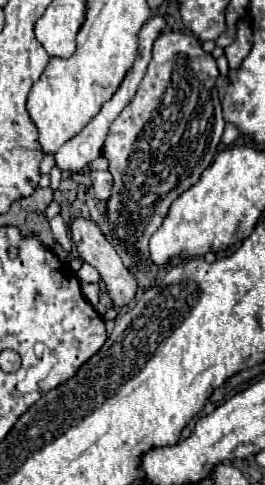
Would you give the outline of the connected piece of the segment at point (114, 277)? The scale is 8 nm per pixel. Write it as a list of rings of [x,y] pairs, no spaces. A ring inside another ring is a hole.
[[[72,216],[68,226],[70,226],[70,232],[72,232],[72,242],[76,244],[76,250],[78,250],[78,256],[82,258],[82,262],[88,260],[88,264],[94,266],[100,272],[100,276],[106,282],[106,290],[108,290],[112,302],[116,306],[126,306],[134,298],[134,294],[136,294],[136,280],[128,272],[128,268],[122,264],[116,248],[106,240],[106,236],[98,228],[98,224],[88,220],[88,218],[84,218],[84,216],[76,216],[76,218]]]

